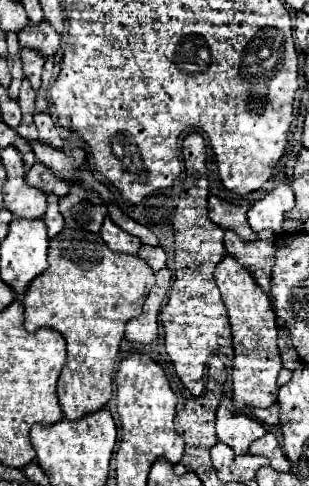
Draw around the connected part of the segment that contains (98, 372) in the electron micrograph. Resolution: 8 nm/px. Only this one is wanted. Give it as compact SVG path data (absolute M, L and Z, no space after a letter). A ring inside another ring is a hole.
M64 228L48 250L48 270L28 286L22 298L26 330L58 330L66 344L66 368L58 378L58 402L68 420L80 420L98 412L112 398L112 376L124 326L140 314L154 286L155 273L138 256L112 252L98 234Z

